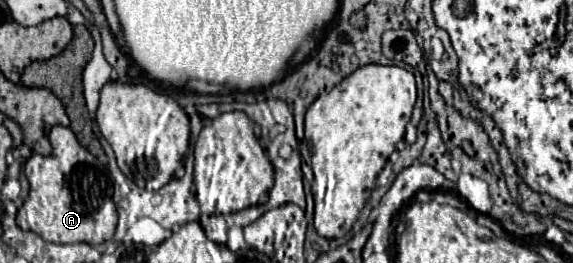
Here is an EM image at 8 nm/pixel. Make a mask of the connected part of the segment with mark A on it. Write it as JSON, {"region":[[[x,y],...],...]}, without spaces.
{"region":[[[56,125],[50,131],[50,143],[52,143],[52,155],[44,157],[34,154],[30,159],[26,159],[24,173],[30,181],[30,195],[19,208],[16,221],[22,230],[34,231],[38,233],[44,241],[50,243],[90,243],[98,245],[114,237],[116,223],[118,223],[118,213],[116,205],[112,201],[112,175],[104,165],[98,163],[98,159],[88,153],[76,139],[70,127]]]}

